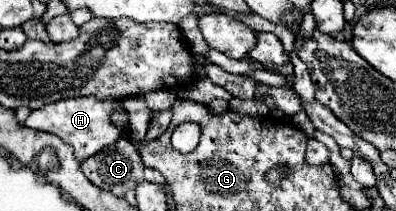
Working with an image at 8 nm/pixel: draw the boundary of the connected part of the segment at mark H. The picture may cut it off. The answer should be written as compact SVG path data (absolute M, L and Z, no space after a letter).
M97 97L61 99L57 103L49 103L49 105L37 109L37 111L31 111L31 115L27 117L27 121L23 125L31 127L31 129L39 129L39 131L59 135L65 143L73 145L75 159L85 161L91 155L95 155L97 151L101 151L103 147L109 147L109 145L117 143L117 139L127 133L123 127L115 125L113 119L111 119L113 113L121 113L121 111L125 111L121 101L103 101L103 99L97 99Z

